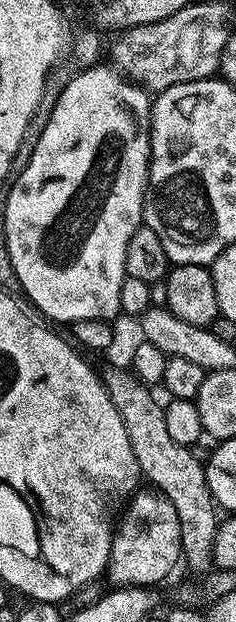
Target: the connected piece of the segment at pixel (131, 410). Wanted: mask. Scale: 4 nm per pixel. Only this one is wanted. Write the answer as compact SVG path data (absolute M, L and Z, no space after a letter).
M114 367L111 371L102 371L100 378L106 385L106 392L116 405L116 413L124 421L124 429L128 433L128 445L132 445L132 453L138 462L138 470L143 476L151 479L153 486L168 501L172 501L172 509L176 509L182 534L182 550L185 562L194 567L205 568L209 562L214 545L214 534L220 522L216 504L210 498L210 490L206 484L206 469L203 460L197 459L191 448L176 445L168 433L168 424L164 422L165 406L154 400L149 386L129 370L121 371Z

